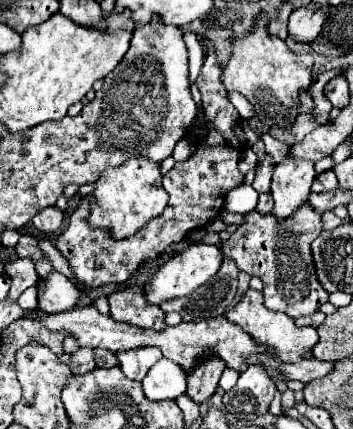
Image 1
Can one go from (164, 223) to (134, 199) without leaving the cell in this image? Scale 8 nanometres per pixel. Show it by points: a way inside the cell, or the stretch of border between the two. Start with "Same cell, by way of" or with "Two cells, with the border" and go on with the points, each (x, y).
Two cells, with the border (120, 239), (130, 238), (149, 222), (151, 218), (163, 213), (165, 206), (168, 204), (169, 197), (167, 191), (163, 188), (162, 176)

